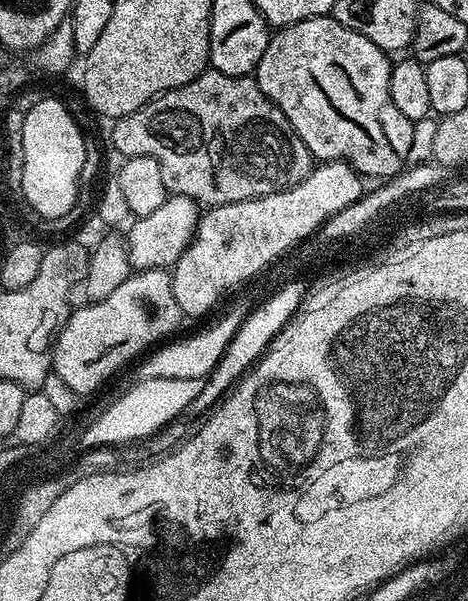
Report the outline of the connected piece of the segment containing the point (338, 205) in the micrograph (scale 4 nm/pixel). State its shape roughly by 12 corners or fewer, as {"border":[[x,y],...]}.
{"border":[[345,161],[206,208],[171,266],[197,308],[363,196]]}

